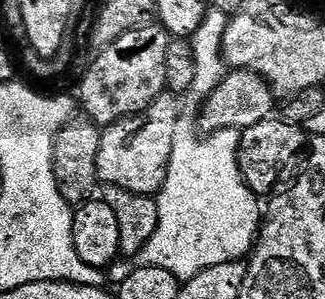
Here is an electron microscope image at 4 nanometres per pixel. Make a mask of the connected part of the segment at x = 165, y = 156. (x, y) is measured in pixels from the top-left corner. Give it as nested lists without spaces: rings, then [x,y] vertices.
[[[165,91],[157,99],[153,99],[153,103],[145,107],[145,111],[121,119],[102,130],[101,147],[97,151],[97,175],[104,186],[121,187],[121,191],[133,191],[133,195],[145,195],[146,197],[155,197],[163,190],[173,155],[173,143],[181,128],[179,101],[180,98],[176,94]]]

